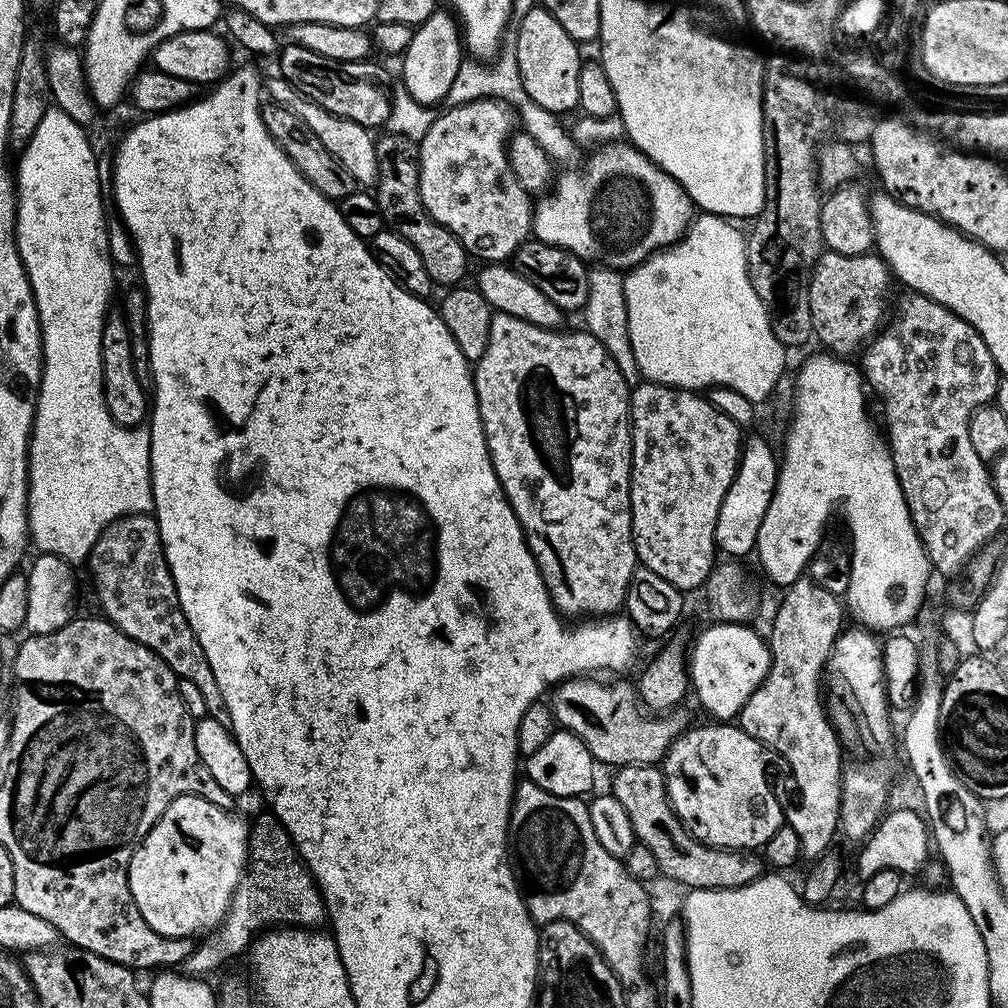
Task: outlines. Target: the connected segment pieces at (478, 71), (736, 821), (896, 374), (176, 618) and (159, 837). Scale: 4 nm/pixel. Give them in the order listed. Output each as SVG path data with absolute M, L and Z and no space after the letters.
M505 43L491 62L461 63L458 78L454 78L454 86L450 86L448 91L447 103L455 106L475 100L499 100L501 104L511 109L518 117L519 127L526 134L530 134L530 138L534 138L534 142L538 142L542 150L546 150L546 154L557 169L576 170L581 167L582 148L575 144L567 127L560 128L561 117L550 110L542 110L542 106L538 106L538 102L534 102L534 98L526 94L526 86L522 86L522 74L518 70L515 43Z
M708 722L701 728L689 727L681 732L670 750L664 755L662 771L668 803L676 811L676 816L684 824L684 829L698 842L711 848L729 850L760 850L779 828L785 827L786 808L780 805L772 784L768 781L769 753L732 722Z
M904 294L900 300L900 305L896 308L896 317L887 321L886 327L877 332L868 341L863 349L864 364L862 363L862 376L866 381L867 387L872 388L884 399L884 422L888 426L888 436L886 432L886 443L892 454L892 461L896 467L896 473L902 486L902 494L908 503L908 509L912 512L912 521L918 530L920 540L924 544L924 549L928 555L928 563L933 569L936 568L947 578L955 578L967 568L969 560L985 547L987 540L992 540L1000 532L1000 527L1004 524L1006 513L1003 510L1002 502L996 493L995 486L992 484L989 465L978 454L974 454L974 445L970 442L970 418L983 404L993 403L996 399L996 391L1001 382L1000 369L997 368L986 342L962 318L958 318L946 306L934 302L925 296L915 294Z
M141 514L139 516L120 516L113 520L106 530L94 542L92 552L86 561L87 567L92 567L92 582L96 586L96 600L100 603L103 619L110 621L122 634L134 638L134 642L142 642L170 670L175 672L180 680L192 683L206 701L208 715L218 722L230 725L230 710L226 710L226 702L222 698L222 690L214 679L214 670L210 670L210 662L206 662L206 654L198 638L194 638L194 630L190 630L190 622L186 622L186 614L182 614L182 606L178 602L178 590L174 586L172 571L168 568L168 559L164 553L164 543L160 537L160 527L155 515Z
M179 796L166 806L162 818L158 818L144 841L134 850L128 867L130 894L138 906L138 914L146 918L150 930L170 938L196 938L223 922L248 861L249 825L234 813L214 806L214 802L201 796Z

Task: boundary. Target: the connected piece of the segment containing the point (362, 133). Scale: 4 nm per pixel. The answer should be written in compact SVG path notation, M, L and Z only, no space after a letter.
M273 74L269 80L267 77L263 81L262 88L271 103L279 104L281 108L290 110L290 114L302 118L302 122L306 122L306 126L310 126L310 130L314 130L314 135L322 141L322 146L326 146L326 150L330 150L333 158L338 158L338 163L348 171L350 178L356 180L357 185L375 185L380 156L376 152L377 137L369 128L350 118L338 118L338 114L330 114L330 110L318 106L318 102L306 98L297 88L290 86L290 82L286 82L286 78L282 75Z

